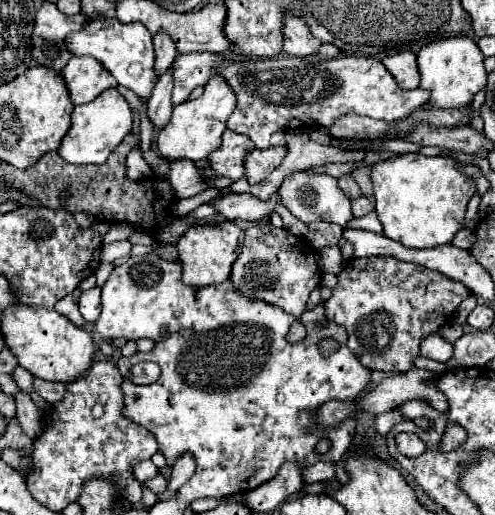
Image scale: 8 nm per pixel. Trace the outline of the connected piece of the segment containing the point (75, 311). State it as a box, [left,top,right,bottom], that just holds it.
[55,287,85,327]

